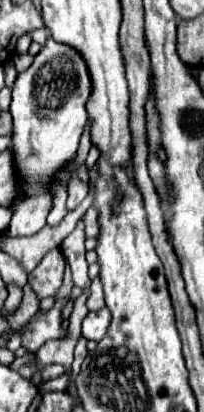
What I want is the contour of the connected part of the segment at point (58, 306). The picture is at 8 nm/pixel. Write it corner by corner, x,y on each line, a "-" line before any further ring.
57,298
51,310
37,312
25,326
19,328
21,346
27,352
37,352
47,340
61,340
67,336
67,328
61,326
61,310
67,302
67,298

